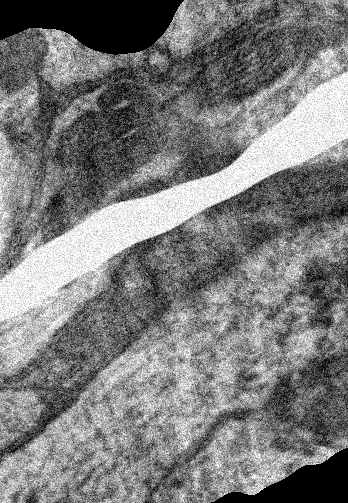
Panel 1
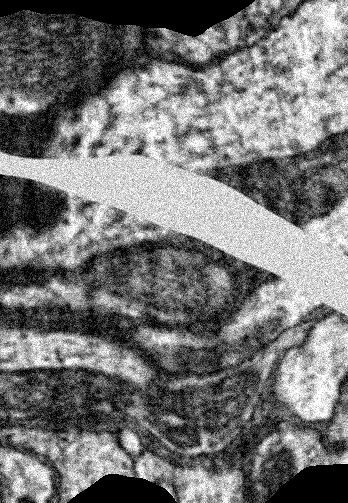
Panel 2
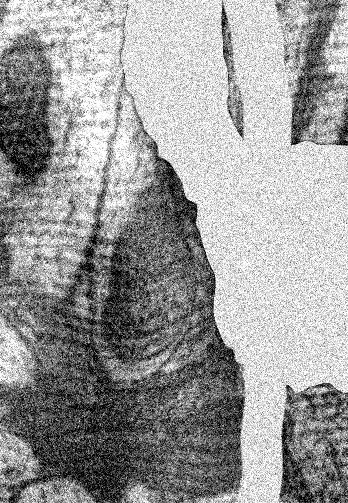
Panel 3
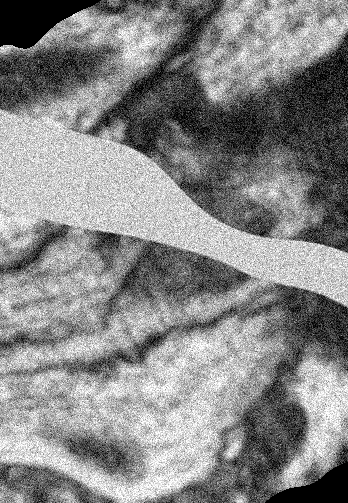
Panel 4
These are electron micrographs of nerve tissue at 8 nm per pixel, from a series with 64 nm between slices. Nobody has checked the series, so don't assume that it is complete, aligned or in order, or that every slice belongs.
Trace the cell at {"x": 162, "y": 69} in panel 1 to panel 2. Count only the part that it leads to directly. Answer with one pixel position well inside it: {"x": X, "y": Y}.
{"x": 129, "y": 439}

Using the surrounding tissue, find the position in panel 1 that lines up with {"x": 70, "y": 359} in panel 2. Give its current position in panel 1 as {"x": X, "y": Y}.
{"x": 228, "y": 119}

